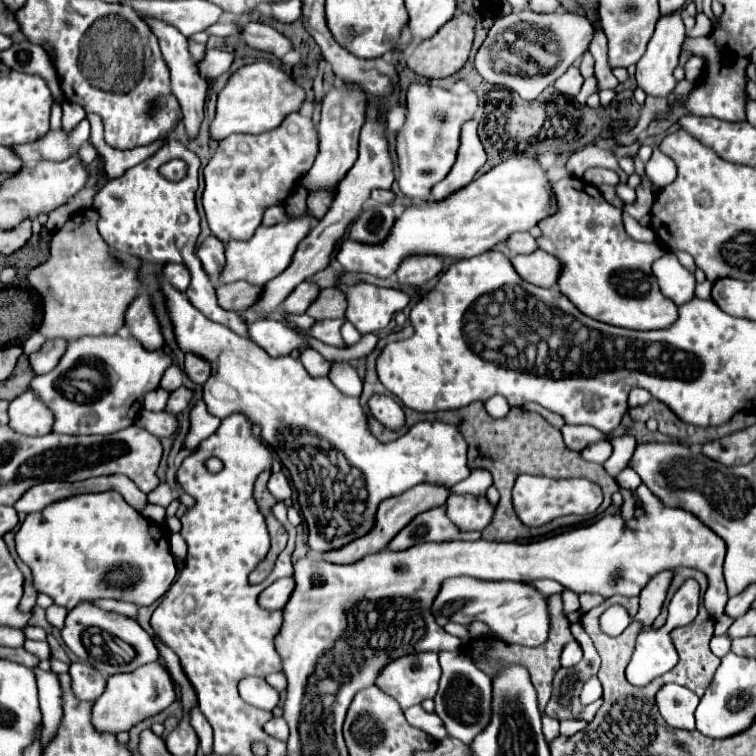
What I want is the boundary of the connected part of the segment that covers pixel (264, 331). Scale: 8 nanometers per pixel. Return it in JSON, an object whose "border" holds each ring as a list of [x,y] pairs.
{"border":[[[257,320],[249,326],[249,338],[269,356],[289,356],[291,350],[303,346],[303,334],[295,332],[279,320]]]}

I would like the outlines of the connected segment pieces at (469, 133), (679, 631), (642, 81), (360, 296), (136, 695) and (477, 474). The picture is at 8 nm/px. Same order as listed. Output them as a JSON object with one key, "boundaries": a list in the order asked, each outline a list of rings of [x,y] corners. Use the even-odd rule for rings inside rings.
{"boundaries":[[[[471,118],[463,124],[463,132],[459,140],[461,140],[461,146],[459,146],[457,162],[453,164],[451,172],[431,190],[433,200],[443,200],[451,192],[463,188],[463,184],[469,184],[477,174],[477,170],[487,160],[483,144],[477,138],[477,118]]],[[[700,603],[698,615],[689,626],[675,628],[669,632],[669,636],[671,636],[671,640],[673,640],[673,644],[675,644],[675,648],[679,653],[679,662],[672,669],[678,671],[670,672],[670,682],[686,686],[700,698],[704,695],[705,690],[711,683],[721,662],[721,660],[712,653],[709,647],[713,634],[714,620],[702,603]],[[697,682],[703,682],[703,684],[697,684]]],[[[675,10],[671,14],[661,16],[661,20],[657,22],[655,34],[649,40],[647,52],[637,62],[637,74],[635,74],[635,78],[637,78],[637,84],[645,90],[645,94],[651,94],[651,96],[667,96],[675,88],[675,82],[677,80],[673,78],[673,70],[677,66],[681,44],[683,44],[685,36],[687,36],[687,32],[685,32],[685,24],[681,20],[681,10]]],[[[357,282],[353,286],[349,284],[337,284],[337,288],[345,294],[347,298],[347,320],[361,332],[361,334],[369,334],[369,332],[377,332],[381,328],[385,328],[391,320],[391,316],[399,310],[403,310],[409,304],[409,294],[399,290],[399,288],[381,288],[369,282]]],[[[151,662],[147,666],[137,668],[131,674],[109,676],[103,696],[99,696],[99,700],[95,700],[95,704],[93,704],[91,722],[97,732],[119,734],[119,732],[129,730],[133,724],[163,712],[167,706],[171,706],[175,702],[175,698],[177,698],[177,694],[175,694],[175,686],[173,686],[169,672],[163,666],[159,666],[157,662]]],[[[473,470],[469,478],[465,478],[463,482],[459,482],[451,488],[451,494],[471,494],[471,496],[481,498],[481,496],[485,496],[485,492],[491,484],[493,484],[493,480],[491,480],[489,472]]]]}

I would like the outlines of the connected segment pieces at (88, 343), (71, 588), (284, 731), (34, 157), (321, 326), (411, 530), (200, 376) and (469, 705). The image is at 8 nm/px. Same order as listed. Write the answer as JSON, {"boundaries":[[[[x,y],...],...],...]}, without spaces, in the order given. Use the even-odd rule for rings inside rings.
{"boundaries":[[[[117,334],[113,336],[83,336],[79,340],[73,340],[67,344],[67,352],[59,360],[59,364],[41,376],[35,376],[31,380],[31,392],[55,414],[55,424],[51,432],[55,434],[69,434],[69,436],[79,436],[79,434],[113,434],[117,430],[123,430],[135,422],[143,408],[143,398],[147,392],[155,390],[159,386],[159,380],[163,372],[171,366],[171,358],[163,352],[149,352],[145,350],[137,340],[121,338]],[[73,380],[87,380],[87,402],[77,402],[77,388],[71,384]]],[[[119,492],[69,496],[65,500],[57,500],[57,504],[49,504],[41,512],[27,514],[15,532],[15,548],[19,558],[33,572],[35,590],[45,592],[57,606],[67,610],[75,608],[75,604],[83,600],[99,598],[117,598],[137,606],[151,606],[177,578],[177,568],[169,552],[167,530],[151,520],[145,520],[123,500],[123,496],[119,496]]],[[[271,718],[265,726],[263,726],[263,730],[269,734],[269,736],[273,736],[273,738],[277,738],[277,740],[287,740],[287,736],[289,736],[289,728],[287,728],[287,722],[283,720],[283,718]]],[[[87,118],[79,122],[79,126],[68,133],[63,130],[49,130],[49,132],[37,140],[27,144],[11,146],[11,150],[23,160],[25,166],[33,166],[39,160],[65,160],[69,156],[78,155],[83,142],[90,137],[90,123]]],[[[335,318],[335,320],[323,320],[323,322],[315,322],[315,326],[307,332],[309,336],[325,342],[325,344],[331,344],[331,346],[337,346],[337,348],[345,348],[347,344],[343,342],[341,338],[341,326],[343,326],[345,318]]],[[[431,508],[411,524],[407,524],[391,544],[387,544],[387,550],[407,550],[419,542],[447,542],[447,540],[479,540],[479,532],[459,532],[451,520],[445,514],[445,508]]],[[[185,354],[185,374],[187,378],[193,382],[193,384],[205,384],[205,380],[209,378],[211,374],[211,366],[209,362],[205,362],[203,358],[199,356],[193,356],[193,354]]],[[[441,652],[441,682],[439,692],[435,696],[435,712],[443,720],[449,736],[471,744],[471,740],[487,728],[487,722],[491,722],[491,704],[493,704],[493,682],[485,680],[481,676],[475,676],[473,666],[465,664],[465,658],[459,658],[455,652]]]]}

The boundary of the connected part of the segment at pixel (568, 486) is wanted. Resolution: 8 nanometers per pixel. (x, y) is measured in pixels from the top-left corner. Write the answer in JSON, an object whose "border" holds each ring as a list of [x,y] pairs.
{"border":[[[521,474],[513,486],[513,508],[525,526],[543,526],[565,514],[593,514],[603,502],[603,492],[589,480],[553,480]]]}

